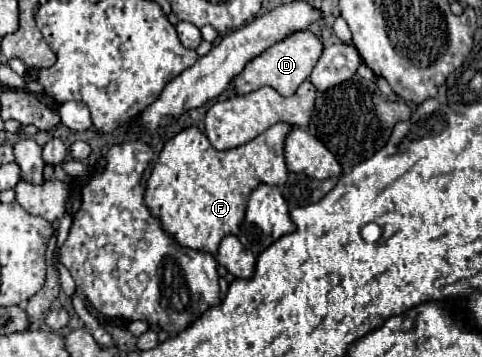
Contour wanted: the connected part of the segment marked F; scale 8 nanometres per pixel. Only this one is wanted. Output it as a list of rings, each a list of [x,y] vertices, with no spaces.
[[[277,123],[245,145],[217,151],[217,149],[213,149],[213,145],[209,143],[209,139],[205,137],[205,133],[199,127],[191,125],[191,127],[183,129],[181,133],[171,137],[165,143],[165,147],[161,149],[159,161],[155,163],[153,173],[147,181],[145,205],[155,215],[161,217],[163,229],[167,233],[171,233],[175,237],[175,241],[179,241],[181,245],[191,247],[191,249],[217,253],[217,247],[225,235],[237,235],[239,233],[239,225],[241,225],[243,215],[245,215],[249,193],[259,183],[283,185],[283,181],[285,181],[283,175],[287,175],[287,169],[283,173],[283,157],[285,157],[283,147],[285,147],[285,137],[289,131],[291,131],[289,123]]]

